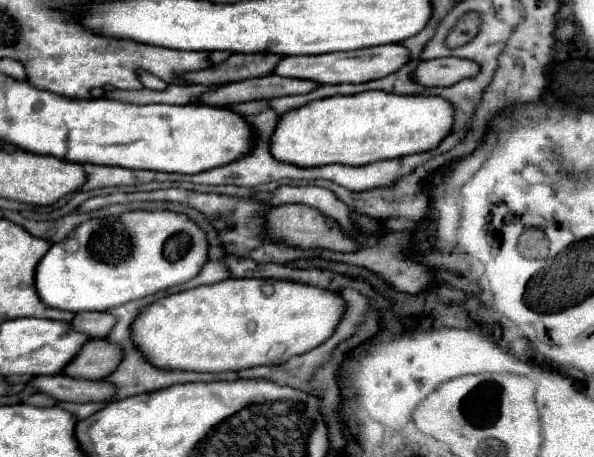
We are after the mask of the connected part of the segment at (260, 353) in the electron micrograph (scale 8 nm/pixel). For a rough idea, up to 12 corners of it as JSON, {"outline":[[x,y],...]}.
{"outline":[[229,278],[159,298],[133,340],[157,368],[283,364],[345,300]]}

